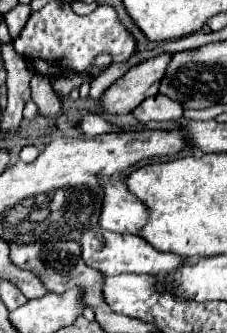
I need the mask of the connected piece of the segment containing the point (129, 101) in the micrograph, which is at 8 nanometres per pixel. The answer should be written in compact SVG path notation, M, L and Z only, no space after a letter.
M161 53L129 69L115 85L103 93L103 109L109 113L131 113L143 99L157 95L161 77L165 75L171 59L173 53Z

